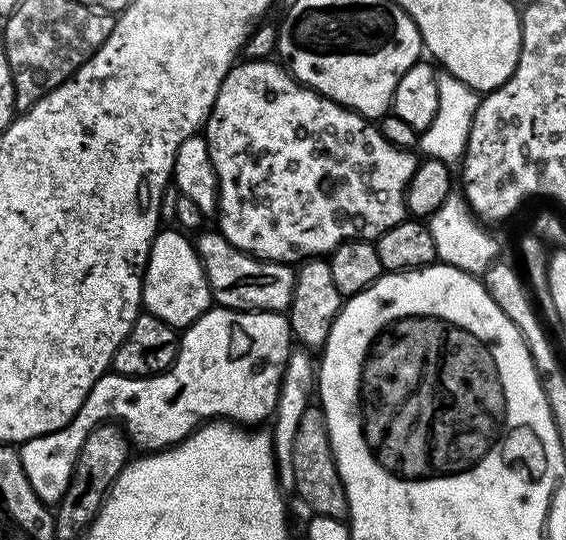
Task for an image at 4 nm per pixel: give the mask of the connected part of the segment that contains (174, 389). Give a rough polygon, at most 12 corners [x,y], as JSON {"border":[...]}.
{"border":[[211,307],[164,373],[107,371],[59,431],[20,442],[50,507],[83,439],[141,451],[202,423],[272,418],[295,338],[285,313]]}

